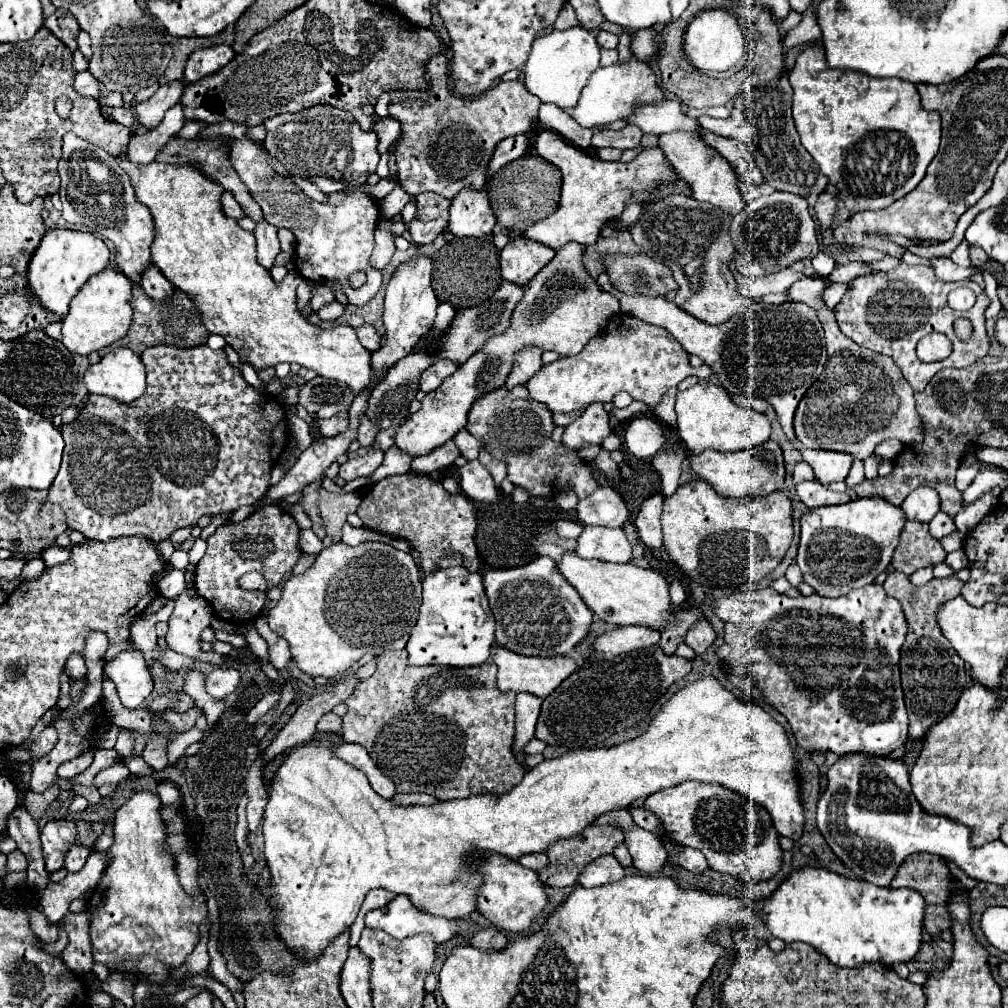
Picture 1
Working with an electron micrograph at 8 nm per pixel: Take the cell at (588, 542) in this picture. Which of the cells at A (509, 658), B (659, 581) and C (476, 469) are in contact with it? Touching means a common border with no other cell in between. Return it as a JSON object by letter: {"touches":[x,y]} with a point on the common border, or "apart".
{"A":"apart","B":{"touches":[599,559]},"C":"apart"}

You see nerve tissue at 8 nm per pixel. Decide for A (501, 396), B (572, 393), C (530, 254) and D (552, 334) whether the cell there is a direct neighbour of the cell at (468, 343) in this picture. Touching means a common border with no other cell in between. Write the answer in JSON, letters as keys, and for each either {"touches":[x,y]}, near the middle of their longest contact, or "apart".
{"A":"apart","B":"apart","C":{"touches":[514,283]},"D":{"touches":[497,333]}}

